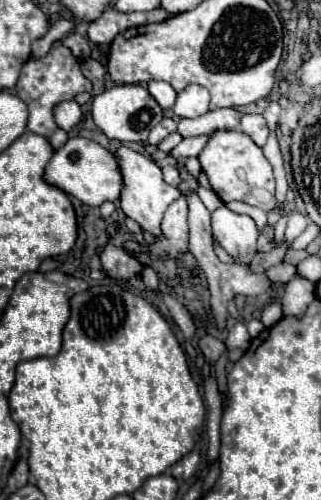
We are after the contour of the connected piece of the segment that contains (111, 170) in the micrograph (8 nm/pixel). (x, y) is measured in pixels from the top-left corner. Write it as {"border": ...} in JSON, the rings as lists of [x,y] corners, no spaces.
{"border":[[[68,138],[68,142],[56,150],[54,158],[46,166],[44,174],[46,182],[58,186],[66,194],[78,198],[88,206],[100,206],[110,200],[116,202],[124,188],[124,178],[120,176],[120,164],[116,164],[116,156],[88,138]]]}

